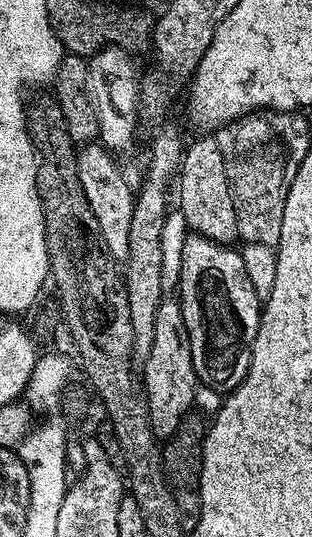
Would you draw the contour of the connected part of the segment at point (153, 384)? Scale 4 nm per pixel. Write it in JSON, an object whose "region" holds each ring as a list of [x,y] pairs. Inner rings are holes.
{"region":[[[176,298],[162,299],[159,311],[155,313],[155,335],[151,341],[151,353],[143,356],[143,363],[143,386],[145,396],[149,399],[151,429],[158,440],[164,441],[175,433],[175,429],[179,429],[183,417],[190,414],[199,384],[197,374],[193,371],[191,341],[187,325],[183,321],[183,309]]]}

